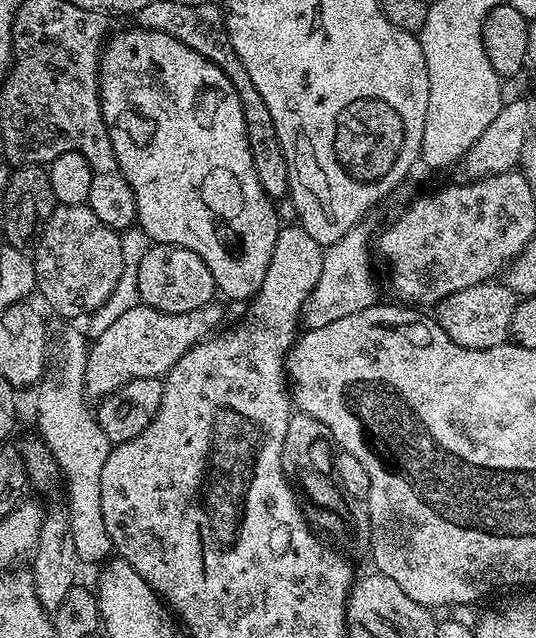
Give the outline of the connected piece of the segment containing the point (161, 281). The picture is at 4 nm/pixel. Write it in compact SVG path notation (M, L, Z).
M152 244L137 267L137 287L142 304L166 313L197 311L197 307L212 304L216 296L215 280L207 264L193 251L176 245Z

